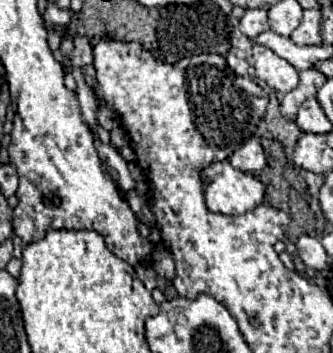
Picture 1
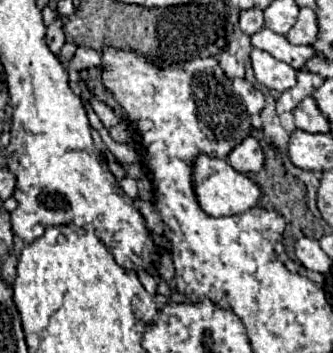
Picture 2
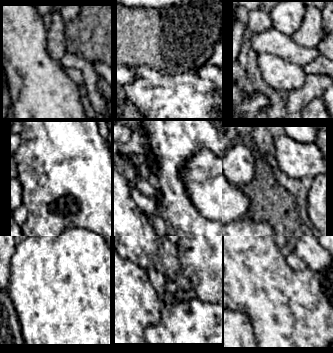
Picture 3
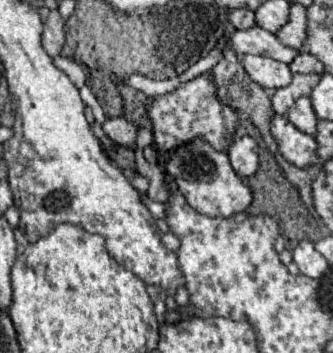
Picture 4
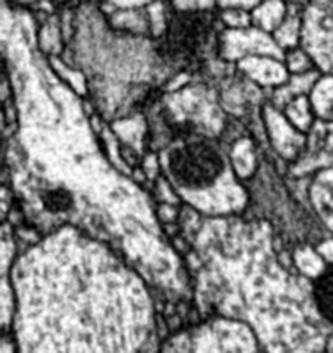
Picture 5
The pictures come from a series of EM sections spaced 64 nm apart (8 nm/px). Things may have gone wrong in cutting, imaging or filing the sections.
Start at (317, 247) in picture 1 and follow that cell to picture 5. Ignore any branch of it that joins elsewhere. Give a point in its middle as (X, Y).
(310, 264)

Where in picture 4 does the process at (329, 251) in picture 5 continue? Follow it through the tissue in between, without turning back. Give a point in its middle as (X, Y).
(332, 249)

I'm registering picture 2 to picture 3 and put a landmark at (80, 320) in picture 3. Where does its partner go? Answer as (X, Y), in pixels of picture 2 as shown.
(81, 329)

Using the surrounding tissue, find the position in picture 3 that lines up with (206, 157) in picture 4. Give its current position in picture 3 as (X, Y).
(208, 160)

